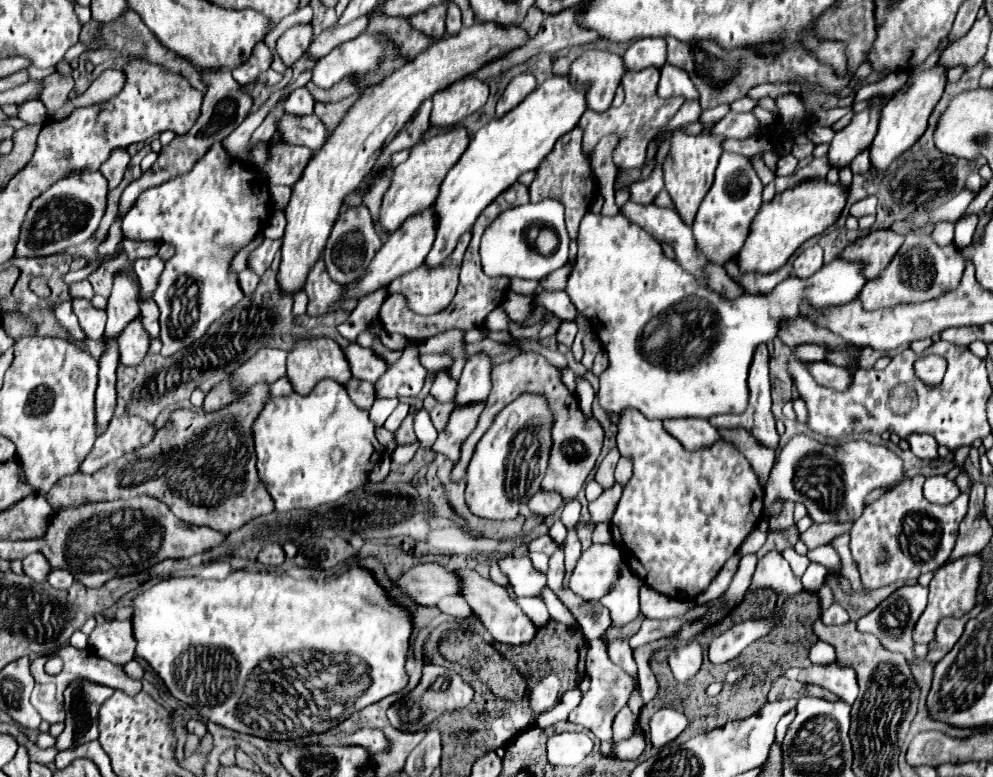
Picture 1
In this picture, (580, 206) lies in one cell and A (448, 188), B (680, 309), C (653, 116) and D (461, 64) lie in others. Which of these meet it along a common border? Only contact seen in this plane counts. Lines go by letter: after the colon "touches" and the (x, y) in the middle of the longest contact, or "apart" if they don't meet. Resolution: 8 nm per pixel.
A: touches (553, 146)
B: touches (579, 223)
C: touches (582, 141)
D: apart

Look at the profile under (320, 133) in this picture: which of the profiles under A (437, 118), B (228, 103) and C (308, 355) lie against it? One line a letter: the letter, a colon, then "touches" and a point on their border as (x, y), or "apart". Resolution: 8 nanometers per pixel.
A: apart
B: apart
C: apart

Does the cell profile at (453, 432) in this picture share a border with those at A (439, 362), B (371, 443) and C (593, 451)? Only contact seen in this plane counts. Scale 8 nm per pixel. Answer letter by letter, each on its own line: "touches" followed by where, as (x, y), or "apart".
A: apart
B: apart
C: touches (471, 432)

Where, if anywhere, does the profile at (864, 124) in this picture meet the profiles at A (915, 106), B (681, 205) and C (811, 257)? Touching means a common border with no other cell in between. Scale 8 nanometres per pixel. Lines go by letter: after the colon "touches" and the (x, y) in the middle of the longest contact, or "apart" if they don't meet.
A: touches (877, 126)
B: apart
C: apart

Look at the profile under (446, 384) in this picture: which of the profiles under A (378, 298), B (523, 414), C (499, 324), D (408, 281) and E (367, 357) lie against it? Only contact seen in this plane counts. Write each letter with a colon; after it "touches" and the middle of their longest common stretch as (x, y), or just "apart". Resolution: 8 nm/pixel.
A: apart
B: apart
C: apart
D: apart
E: apart

